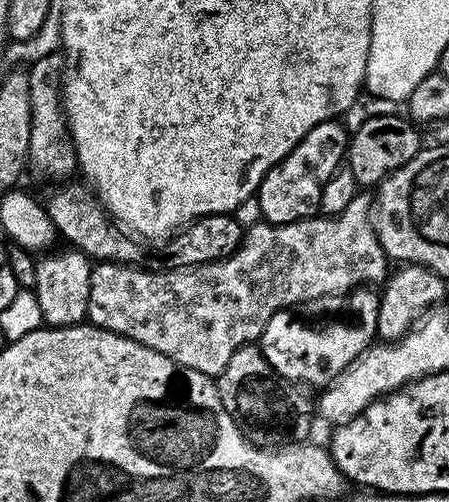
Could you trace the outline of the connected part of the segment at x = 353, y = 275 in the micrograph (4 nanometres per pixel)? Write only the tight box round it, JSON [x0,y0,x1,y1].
[87,193,389,377]

